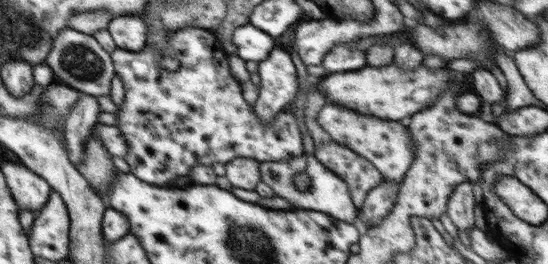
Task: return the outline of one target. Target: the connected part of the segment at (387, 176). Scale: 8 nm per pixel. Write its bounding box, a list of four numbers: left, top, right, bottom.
[316,105,415,181]

